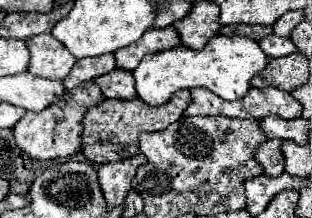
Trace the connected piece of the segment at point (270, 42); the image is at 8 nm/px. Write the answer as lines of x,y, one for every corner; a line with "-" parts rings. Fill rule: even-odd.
268,35
260,41
260,47
262,51
276,59
276,57
284,57
284,55
290,55
296,51
296,45
290,41
290,39
284,39
284,37
278,37
278,35

